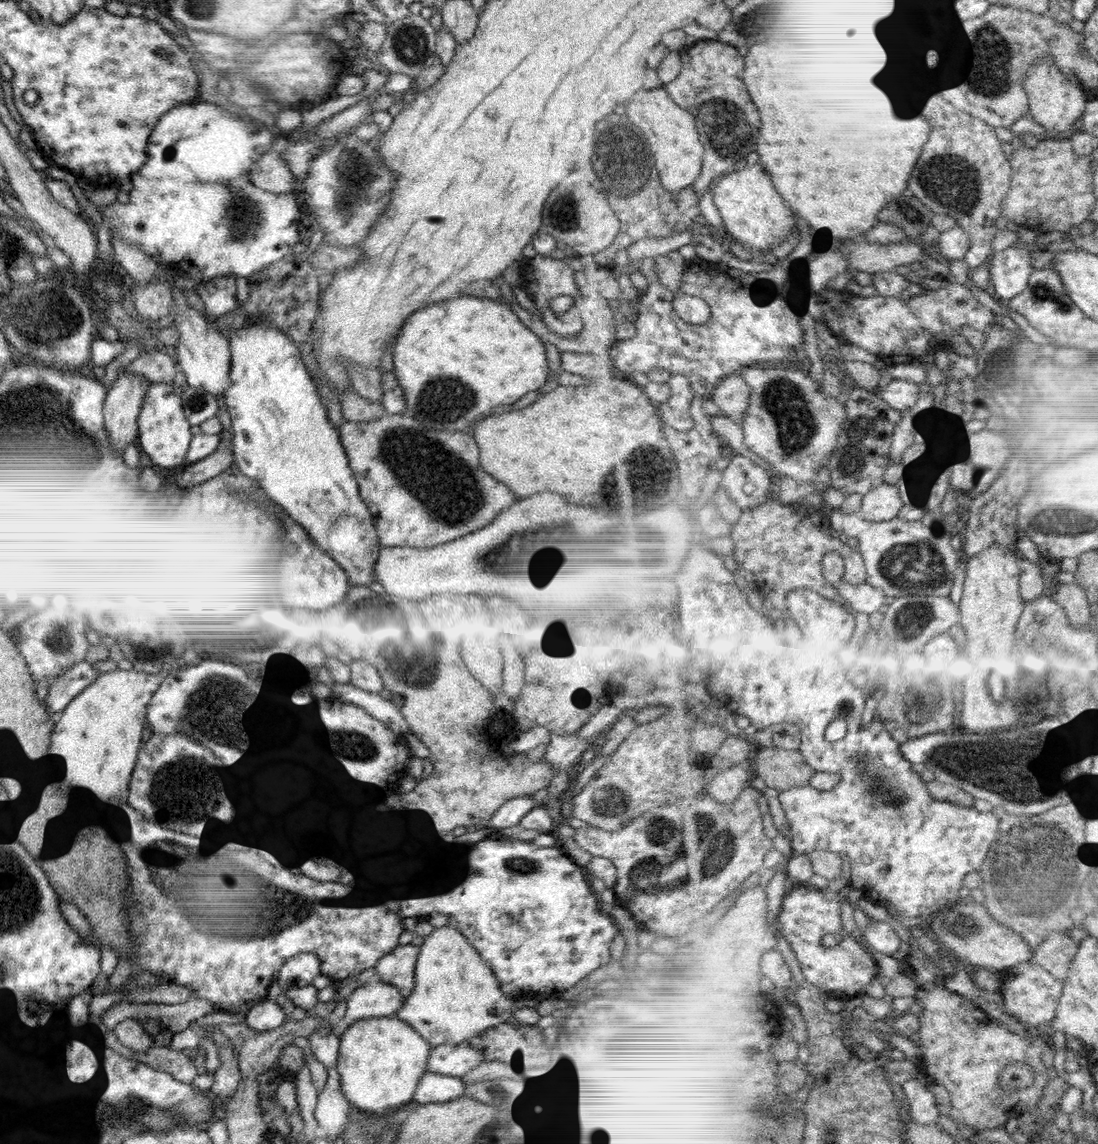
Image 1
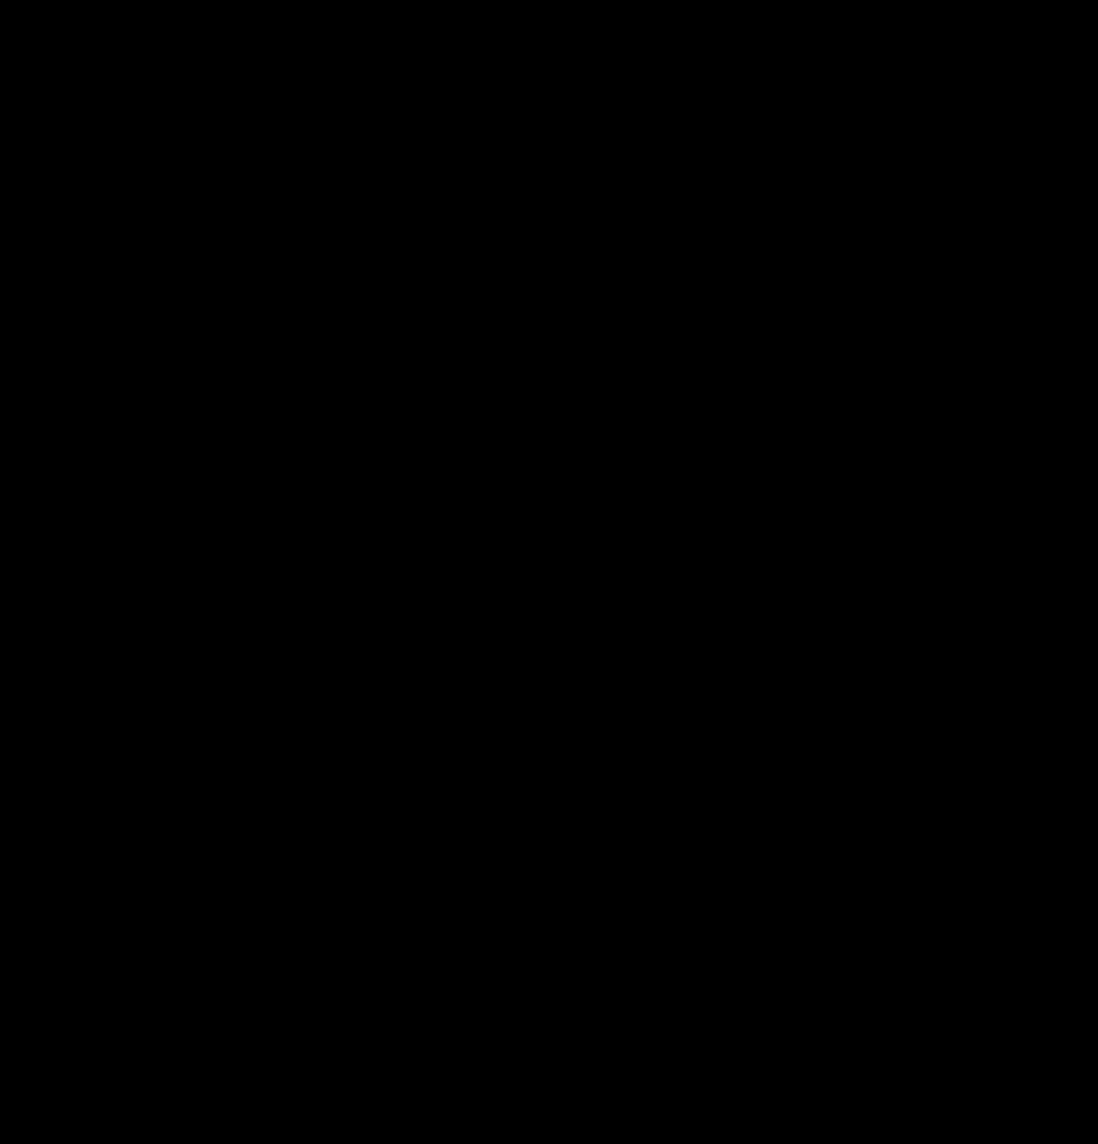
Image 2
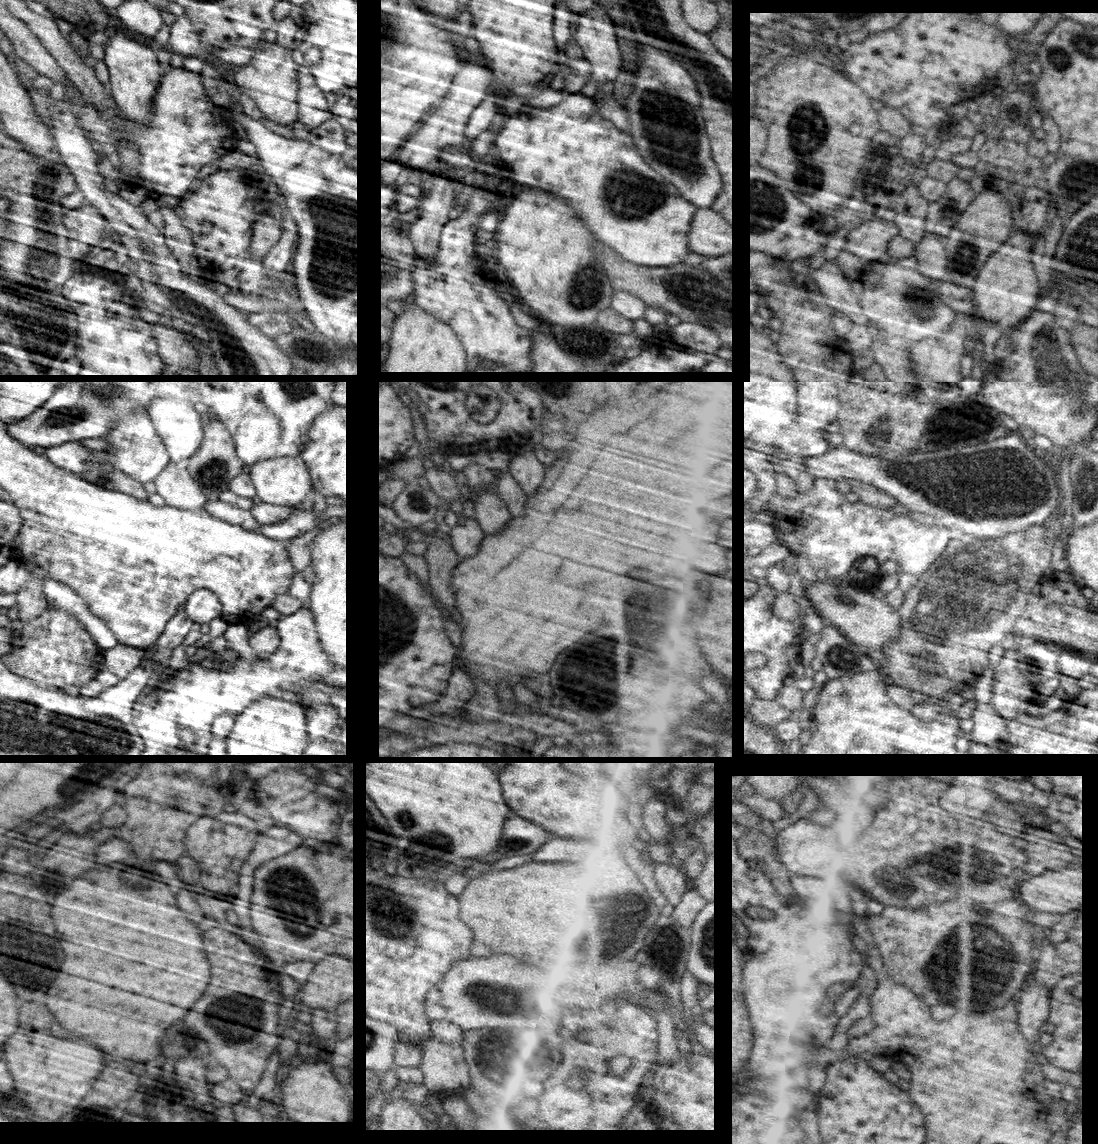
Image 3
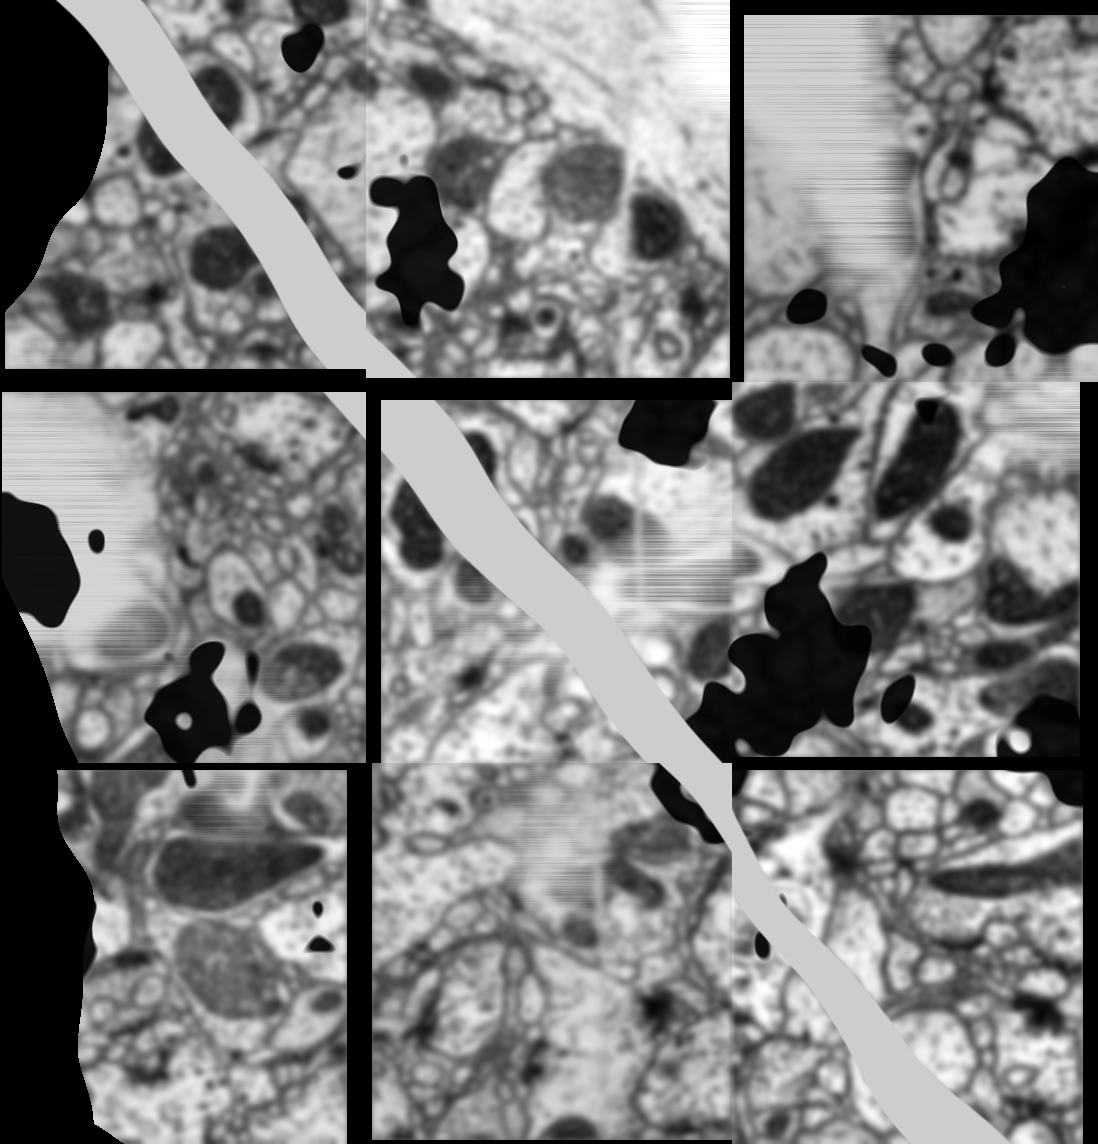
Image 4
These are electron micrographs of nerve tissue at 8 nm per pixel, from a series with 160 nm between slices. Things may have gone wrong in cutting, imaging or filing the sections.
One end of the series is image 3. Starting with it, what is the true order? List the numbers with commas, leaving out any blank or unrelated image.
3, 4, 1

